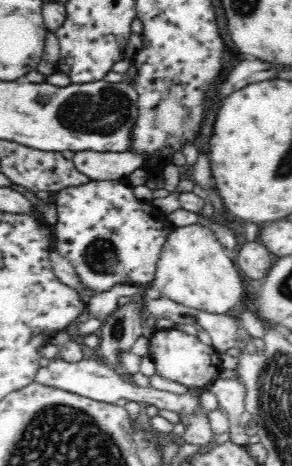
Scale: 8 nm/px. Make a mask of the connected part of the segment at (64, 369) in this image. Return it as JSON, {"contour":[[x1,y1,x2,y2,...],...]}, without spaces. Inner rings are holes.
{"contour":[[92,357,88,360,82,359,79,362,67,362,59,358,55,358,49,362,46,368,40,368,36,374,35,380,42,385,50,386,64,390,65,392,72,392,76,395,84,396,97,402,107,404,115,404,117,400,126,398,131,402,138,402,139,404,155,406,157,410,170,410,177,413,179,416,194,417,195,415,205,415,209,421,209,427,215,437,219,434,229,434,229,419,227,413,221,408,214,410,205,410,200,405,200,399,197,396,191,395,187,392,185,394,177,394,175,392,155,390,149,387,139,387,134,385,128,377,119,375,115,369,109,368,101,364,100,360]]}

